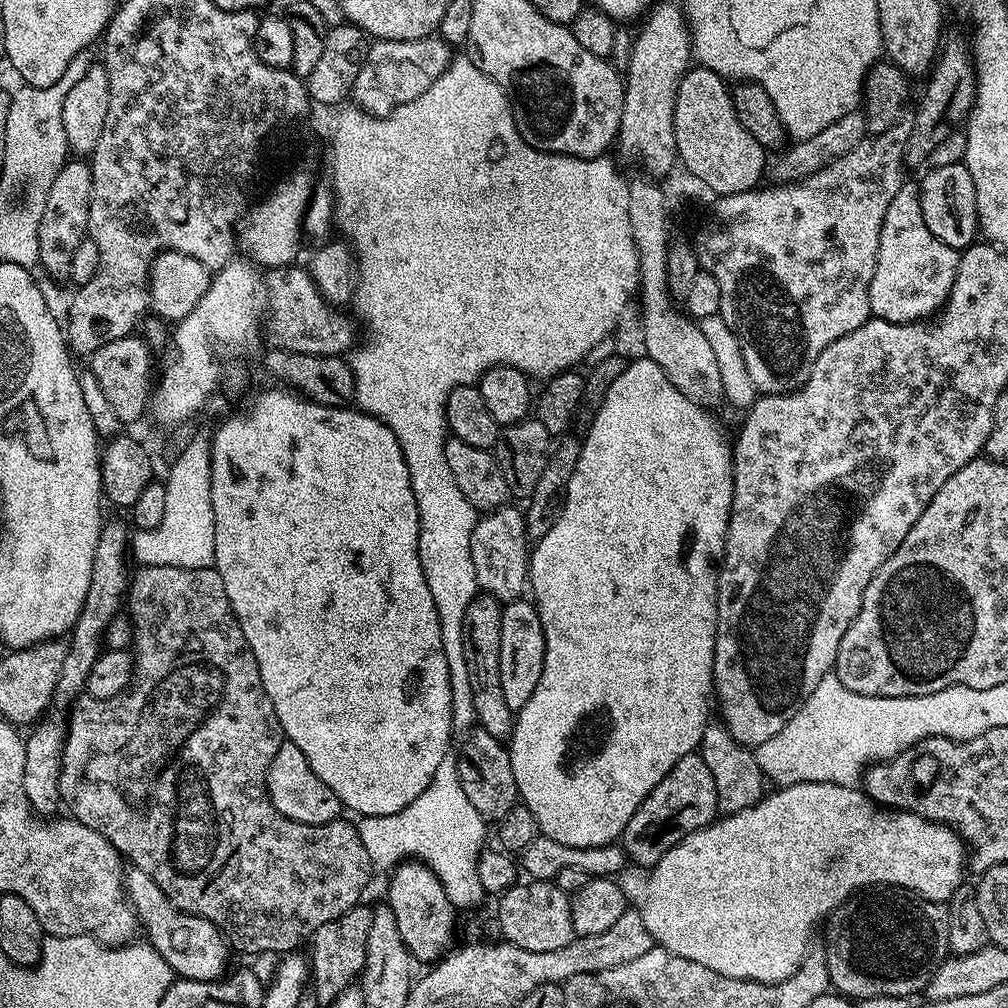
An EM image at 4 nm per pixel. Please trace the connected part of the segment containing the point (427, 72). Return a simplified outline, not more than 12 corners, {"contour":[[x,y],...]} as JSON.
{"contour":[[436,34],[376,40],[351,99],[389,116],[426,94],[449,63]]}

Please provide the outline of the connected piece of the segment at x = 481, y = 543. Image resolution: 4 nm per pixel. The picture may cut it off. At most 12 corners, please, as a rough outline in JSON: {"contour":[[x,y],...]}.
{"contour":[[512,507],[470,534],[476,587],[501,602],[529,587],[528,525]]}

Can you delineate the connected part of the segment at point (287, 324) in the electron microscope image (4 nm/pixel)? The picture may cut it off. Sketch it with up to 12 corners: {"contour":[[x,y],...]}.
{"contour":[[309,269],[263,273],[267,347],[344,356],[353,317]]}

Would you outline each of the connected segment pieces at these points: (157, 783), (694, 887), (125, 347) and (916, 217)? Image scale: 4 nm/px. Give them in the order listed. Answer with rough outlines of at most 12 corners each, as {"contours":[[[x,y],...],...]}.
{"contours":[[[215,567],[131,573],[132,683],[76,697],[60,798],[233,949],[374,869],[278,814],[282,743]],[[780,786],[647,873],[659,947],[780,984],[873,886],[948,902],[966,845]],[[133,334],[90,358],[121,425],[149,411],[153,349]],[[919,183],[886,206],[872,316],[914,324],[948,300],[957,249],[930,234]]]}

